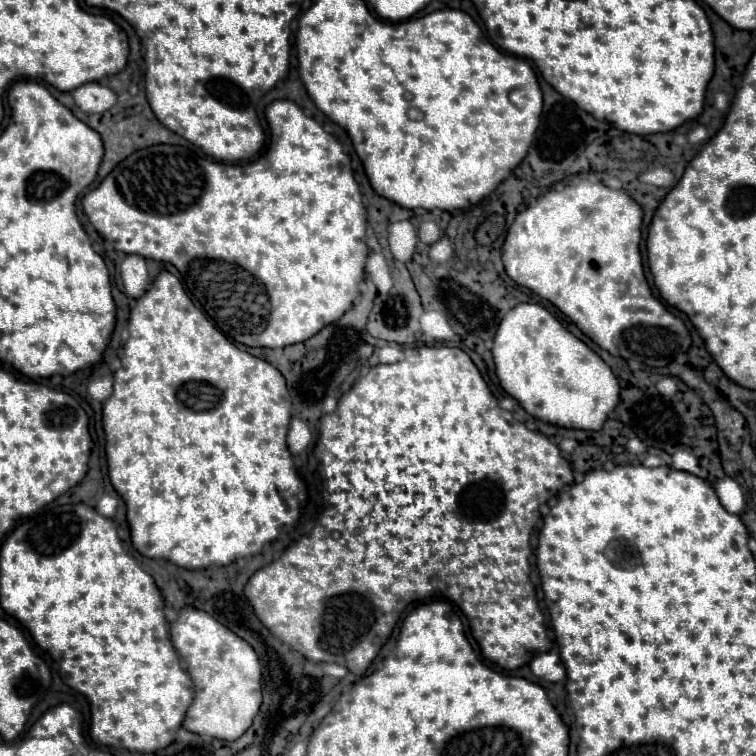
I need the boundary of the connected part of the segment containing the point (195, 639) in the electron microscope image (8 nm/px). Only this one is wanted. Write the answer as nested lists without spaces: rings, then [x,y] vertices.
[[[185,606],[179,612],[179,618],[169,624],[169,632],[171,632],[173,646],[183,658],[187,672],[195,684],[195,700],[187,710],[183,728],[195,734],[207,734],[221,740],[237,740],[239,736],[243,736],[243,732],[251,726],[261,706],[261,664],[253,646],[241,636],[237,636],[235,632],[231,632],[227,626],[223,626],[205,610],[197,610],[191,606]]]

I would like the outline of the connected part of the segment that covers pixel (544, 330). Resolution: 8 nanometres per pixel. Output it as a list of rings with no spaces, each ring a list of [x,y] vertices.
[[[519,304],[507,312],[493,338],[493,360],[501,386],[531,416],[551,424],[579,430],[601,430],[609,412],[619,400],[619,382],[611,368],[579,338],[575,338],[547,308],[541,304]]]

